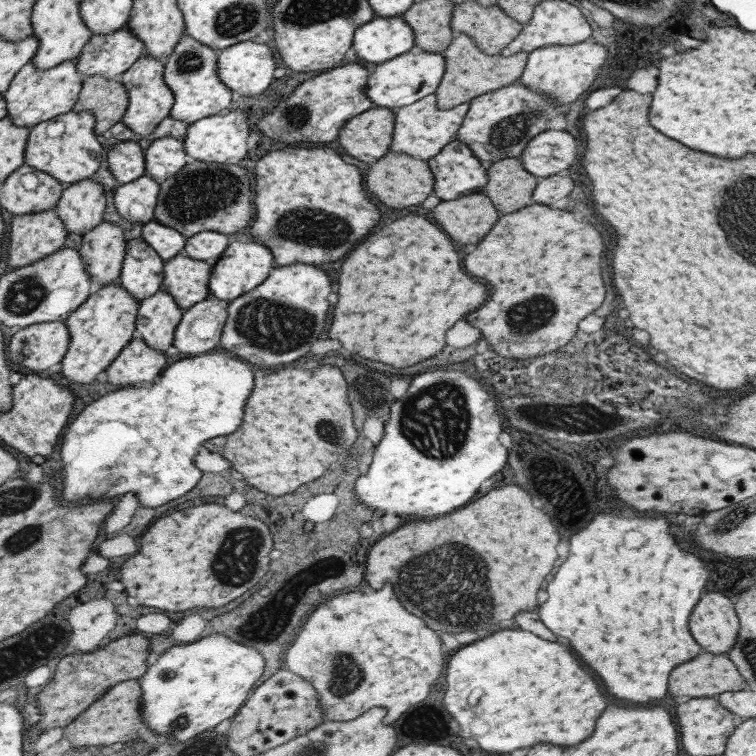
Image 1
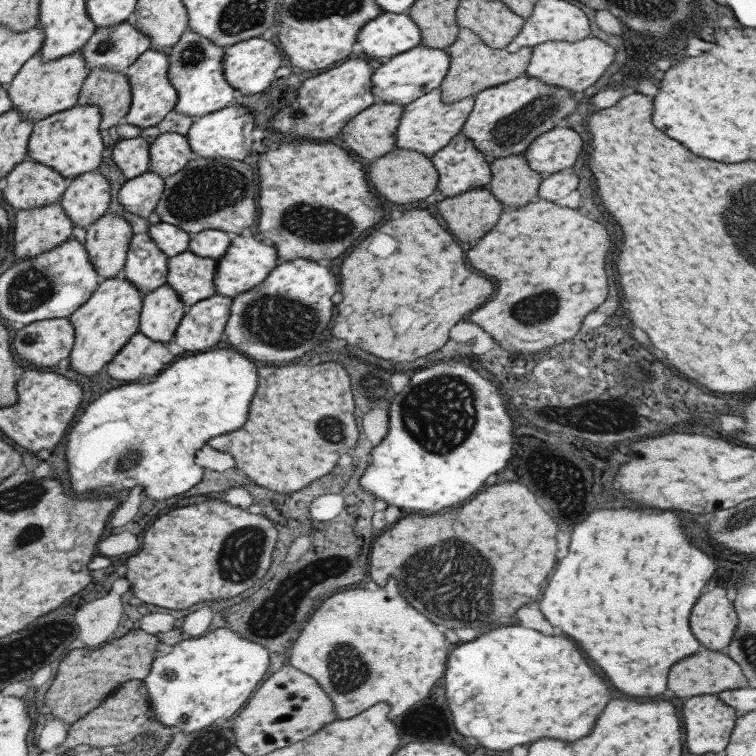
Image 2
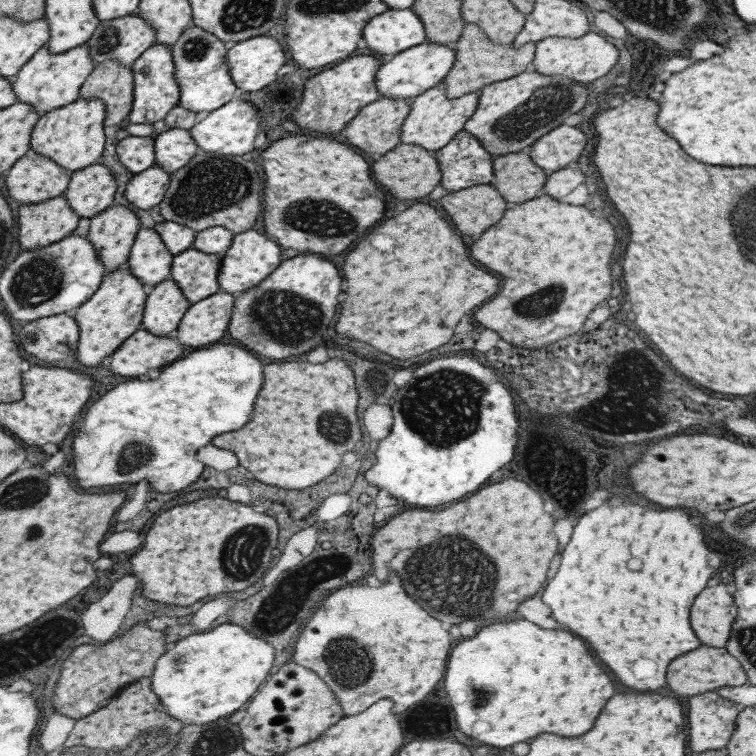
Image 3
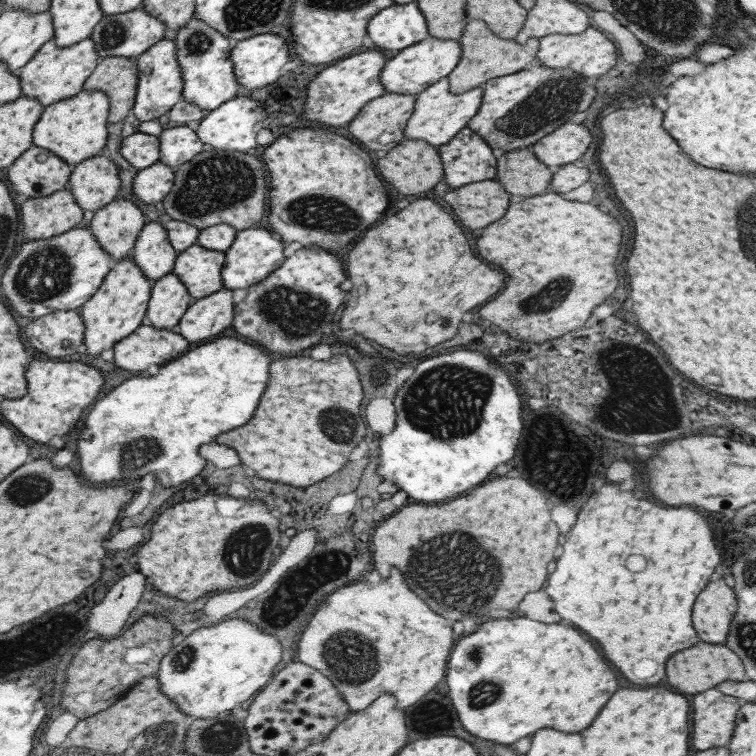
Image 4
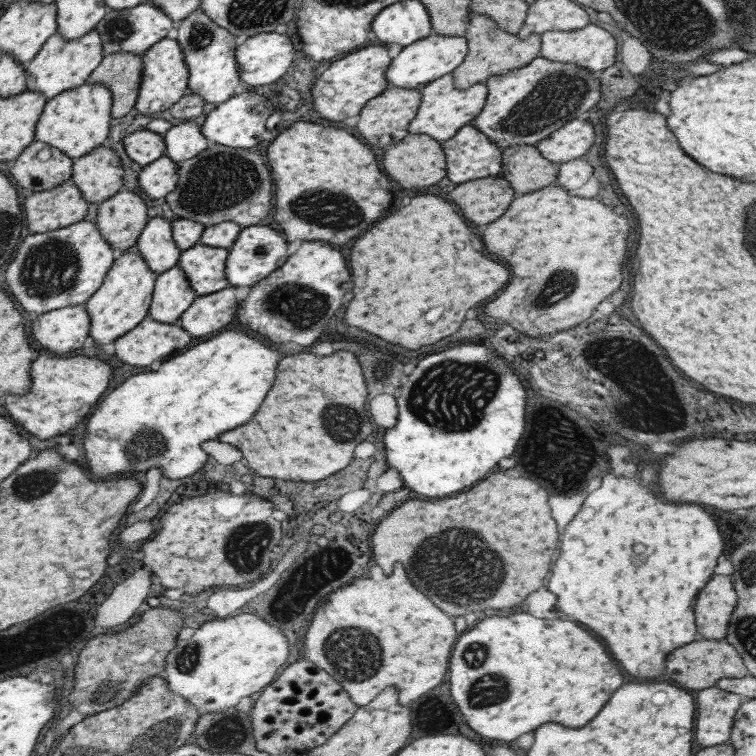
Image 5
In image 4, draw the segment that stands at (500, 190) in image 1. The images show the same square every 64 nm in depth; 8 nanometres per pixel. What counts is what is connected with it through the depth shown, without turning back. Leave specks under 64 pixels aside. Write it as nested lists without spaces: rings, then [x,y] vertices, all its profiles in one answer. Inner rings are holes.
[[[530,147],[498,153],[496,162],[494,180],[503,185],[512,199],[545,192],[554,174],[537,160]]]

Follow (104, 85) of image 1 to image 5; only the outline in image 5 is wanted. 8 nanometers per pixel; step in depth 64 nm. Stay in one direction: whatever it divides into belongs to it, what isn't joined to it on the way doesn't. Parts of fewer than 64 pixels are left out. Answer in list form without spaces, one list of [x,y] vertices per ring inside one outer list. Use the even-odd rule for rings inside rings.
[[[119,51],[105,55],[86,78],[87,83],[101,83],[111,94],[111,118],[121,118],[134,107],[141,80],[141,55]]]

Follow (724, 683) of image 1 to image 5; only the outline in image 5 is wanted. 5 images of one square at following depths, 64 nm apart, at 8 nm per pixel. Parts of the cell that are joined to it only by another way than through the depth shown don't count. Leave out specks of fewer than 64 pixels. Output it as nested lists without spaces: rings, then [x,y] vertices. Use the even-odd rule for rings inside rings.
[[[698,638],[689,642],[687,646],[675,648],[665,658],[665,672],[671,680],[683,684],[685,688],[703,690],[703,688],[709,688],[709,686],[713,687],[715,682],[722,678],[744,677],[747,675],[747,667],[743,664],[739,653],[725,639],[699,640]]]

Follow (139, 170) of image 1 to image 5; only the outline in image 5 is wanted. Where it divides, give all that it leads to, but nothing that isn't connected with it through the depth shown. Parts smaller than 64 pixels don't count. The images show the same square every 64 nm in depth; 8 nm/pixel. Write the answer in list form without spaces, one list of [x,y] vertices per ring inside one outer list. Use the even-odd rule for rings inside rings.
[[[136,130],[122,141],[127,157],[141,167],[160,158],[165,150],[163,136],[151,130]]]

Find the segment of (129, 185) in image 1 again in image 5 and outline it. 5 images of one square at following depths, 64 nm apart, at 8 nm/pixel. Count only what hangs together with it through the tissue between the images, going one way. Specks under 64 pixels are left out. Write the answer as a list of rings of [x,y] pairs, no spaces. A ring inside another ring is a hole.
[[[162,155],[145,166],[138,173],[139,194],[145,194],[150,200],[163,198],[177,184],[176,164]]]

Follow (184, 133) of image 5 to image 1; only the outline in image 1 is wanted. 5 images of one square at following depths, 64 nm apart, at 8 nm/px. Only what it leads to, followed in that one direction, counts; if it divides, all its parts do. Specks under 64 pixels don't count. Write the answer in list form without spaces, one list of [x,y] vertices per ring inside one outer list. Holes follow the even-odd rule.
[[[171,136],[156,138],[148,145],[144,152],[145,173],[162,182],[181,170],[187,163],[194,162],[183,149],[183,141]]]

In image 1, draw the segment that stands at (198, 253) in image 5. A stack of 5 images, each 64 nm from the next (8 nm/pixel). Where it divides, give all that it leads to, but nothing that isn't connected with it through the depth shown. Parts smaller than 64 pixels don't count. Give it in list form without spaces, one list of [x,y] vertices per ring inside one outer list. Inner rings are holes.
[[[177,254],[163,264],[161,289],[171,294],[179,308],[185,310],[209,296],[207,280],[212,264]]]

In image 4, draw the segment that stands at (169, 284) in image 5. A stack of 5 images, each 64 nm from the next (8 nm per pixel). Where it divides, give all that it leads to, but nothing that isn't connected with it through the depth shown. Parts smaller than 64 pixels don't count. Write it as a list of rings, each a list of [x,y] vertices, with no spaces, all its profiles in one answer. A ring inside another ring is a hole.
[[[171,271],[152,283],[149,294],[144,322],[155,329],[173,328],[193,301],[184,283]]]

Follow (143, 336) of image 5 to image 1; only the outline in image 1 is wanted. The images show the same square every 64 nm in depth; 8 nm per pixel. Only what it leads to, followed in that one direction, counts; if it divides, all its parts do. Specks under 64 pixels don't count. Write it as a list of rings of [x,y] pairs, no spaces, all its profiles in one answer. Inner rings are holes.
[[[135,335],[121,352],[107,365],[104,372],[111,384],[121,387],[137,386],[142,382],[152,382],[165,366],[165,352],[151,349],[145,341]]]

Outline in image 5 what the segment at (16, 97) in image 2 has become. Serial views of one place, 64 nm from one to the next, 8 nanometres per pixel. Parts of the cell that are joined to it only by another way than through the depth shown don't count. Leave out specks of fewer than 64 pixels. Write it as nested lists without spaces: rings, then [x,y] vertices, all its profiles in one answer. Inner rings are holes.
[[[95,28],[75,40],[67,40],[55,31],[43,43],[41,50],[23,66],[26,90],[43,94],[46,100],[53,98],[65,89],[77,87],[85,82],[103,57],[99,33],[95,31]]]

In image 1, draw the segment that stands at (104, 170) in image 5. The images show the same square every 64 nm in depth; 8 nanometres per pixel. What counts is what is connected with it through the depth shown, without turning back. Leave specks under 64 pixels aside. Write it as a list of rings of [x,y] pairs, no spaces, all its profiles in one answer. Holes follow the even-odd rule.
[[[90,177],[67,185],[60,195],[54,209],[63,221],[67,234],[74,232],[84,235],[103,220],[103,186]]]

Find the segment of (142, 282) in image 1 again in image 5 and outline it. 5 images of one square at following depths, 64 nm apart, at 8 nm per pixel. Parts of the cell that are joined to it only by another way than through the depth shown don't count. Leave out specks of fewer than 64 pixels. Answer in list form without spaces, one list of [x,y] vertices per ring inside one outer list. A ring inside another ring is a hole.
[[[159,216],[148,219],[134,248],[141,253],[147,269],[157,275],[175,266],[181,254],[171,237],[171,223]]]

